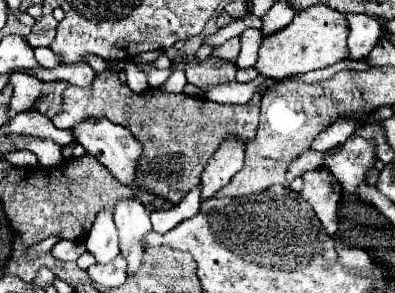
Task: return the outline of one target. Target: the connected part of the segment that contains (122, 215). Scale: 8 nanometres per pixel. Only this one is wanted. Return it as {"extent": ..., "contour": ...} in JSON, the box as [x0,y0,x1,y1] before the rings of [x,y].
{"extent":[114,201,152,277],"contour":[[[120,201],[114,209],[114,221],[120,235],[120,253],[126,259],[126,273],[134,277],[142,269],[146,235],[152,229],[144,205],[138,201]]]}

